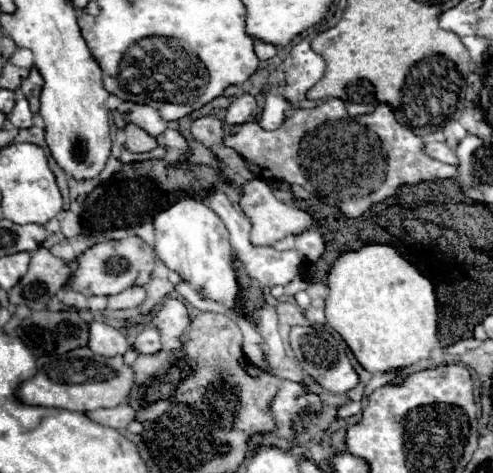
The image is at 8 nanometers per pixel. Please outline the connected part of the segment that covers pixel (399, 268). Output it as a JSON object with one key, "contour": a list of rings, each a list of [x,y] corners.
{"contour":[[[367,244],[357,252],[345,252],[333,264],[329,272],[329,298],[327,298],[327,324],[339,332],[347,342],[357,362],[371,374],[391,372],[413,366],[431,356],[437,344],[437,306],[433,282],[423,276],[407,258],[403,258],[393,246]]]}

